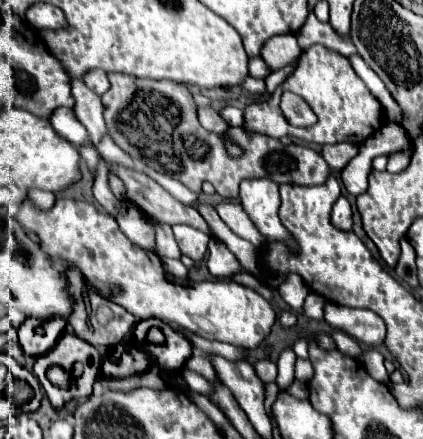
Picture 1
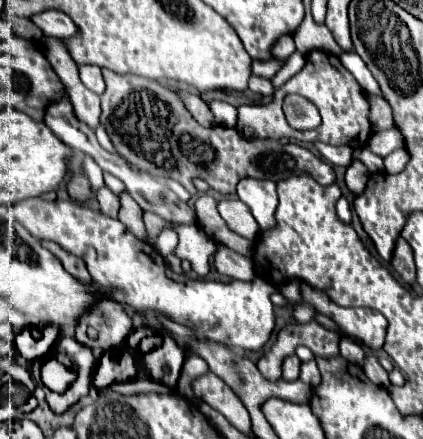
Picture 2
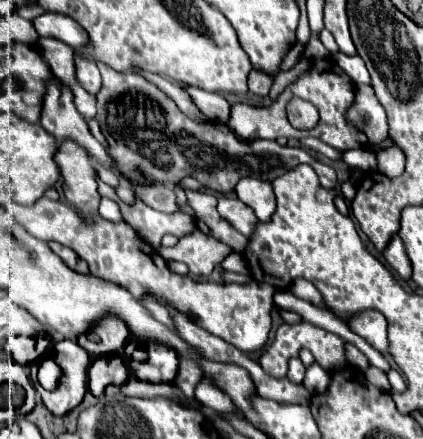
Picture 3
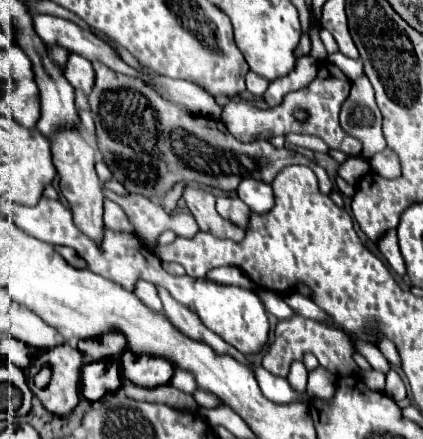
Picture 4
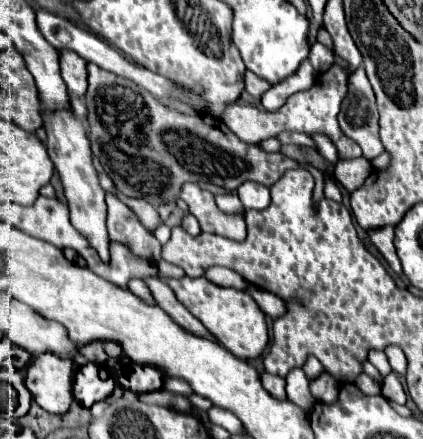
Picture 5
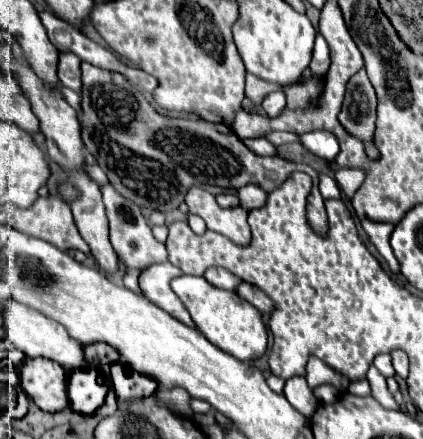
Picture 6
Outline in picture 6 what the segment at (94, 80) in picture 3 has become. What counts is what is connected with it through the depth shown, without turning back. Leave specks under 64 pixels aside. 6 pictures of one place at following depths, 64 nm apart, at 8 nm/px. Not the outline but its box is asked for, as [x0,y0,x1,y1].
[58,52,80,92]

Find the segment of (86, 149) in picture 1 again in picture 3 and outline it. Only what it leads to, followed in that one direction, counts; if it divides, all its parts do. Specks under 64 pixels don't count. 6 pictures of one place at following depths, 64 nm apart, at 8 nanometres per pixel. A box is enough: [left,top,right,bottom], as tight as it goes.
[98,177,196,250]

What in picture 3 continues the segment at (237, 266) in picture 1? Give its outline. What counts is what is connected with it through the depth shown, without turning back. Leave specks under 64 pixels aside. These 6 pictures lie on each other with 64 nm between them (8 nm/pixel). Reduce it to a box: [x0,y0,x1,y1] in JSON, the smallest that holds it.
[222,254,248,274]

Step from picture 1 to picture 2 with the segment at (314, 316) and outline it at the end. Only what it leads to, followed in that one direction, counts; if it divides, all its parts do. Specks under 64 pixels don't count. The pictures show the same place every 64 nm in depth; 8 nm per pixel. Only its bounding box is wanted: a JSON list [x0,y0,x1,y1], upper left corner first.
[292,304,314,322]

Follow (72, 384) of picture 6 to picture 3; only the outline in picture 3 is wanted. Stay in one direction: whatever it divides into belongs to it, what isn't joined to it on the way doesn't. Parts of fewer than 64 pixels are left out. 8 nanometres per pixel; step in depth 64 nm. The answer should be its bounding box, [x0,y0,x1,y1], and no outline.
[88,354,128,396]

